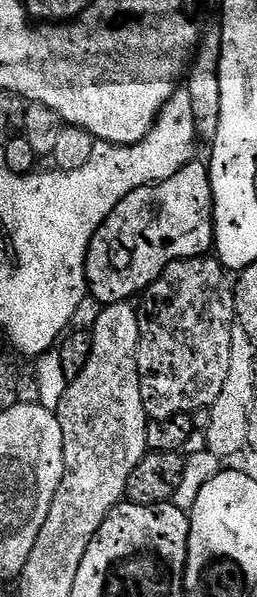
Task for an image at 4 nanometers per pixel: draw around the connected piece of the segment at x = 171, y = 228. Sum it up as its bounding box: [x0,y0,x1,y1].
[84,161,213,305]

